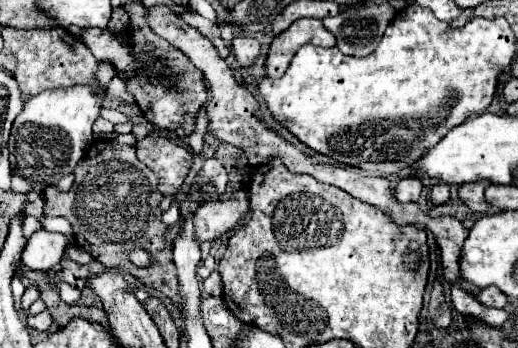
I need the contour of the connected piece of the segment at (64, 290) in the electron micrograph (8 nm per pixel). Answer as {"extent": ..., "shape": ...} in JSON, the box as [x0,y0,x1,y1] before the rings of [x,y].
{"extent":[55,278,81,304],"shape":[[[55,278],[55,284],[57,284],[57,290],[59,290],[59,296],[67,302],[67,304],[75,304],[81,296],[81,290],[77,286],[71,286],[59,278]]]}

